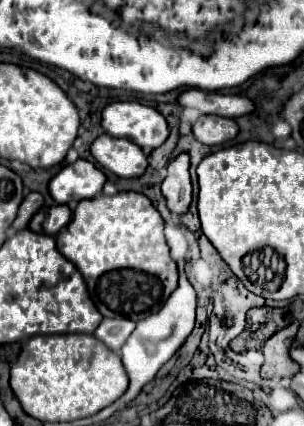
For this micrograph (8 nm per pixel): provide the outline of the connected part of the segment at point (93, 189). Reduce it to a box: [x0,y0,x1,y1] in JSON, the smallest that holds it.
[49,159,107,203]

